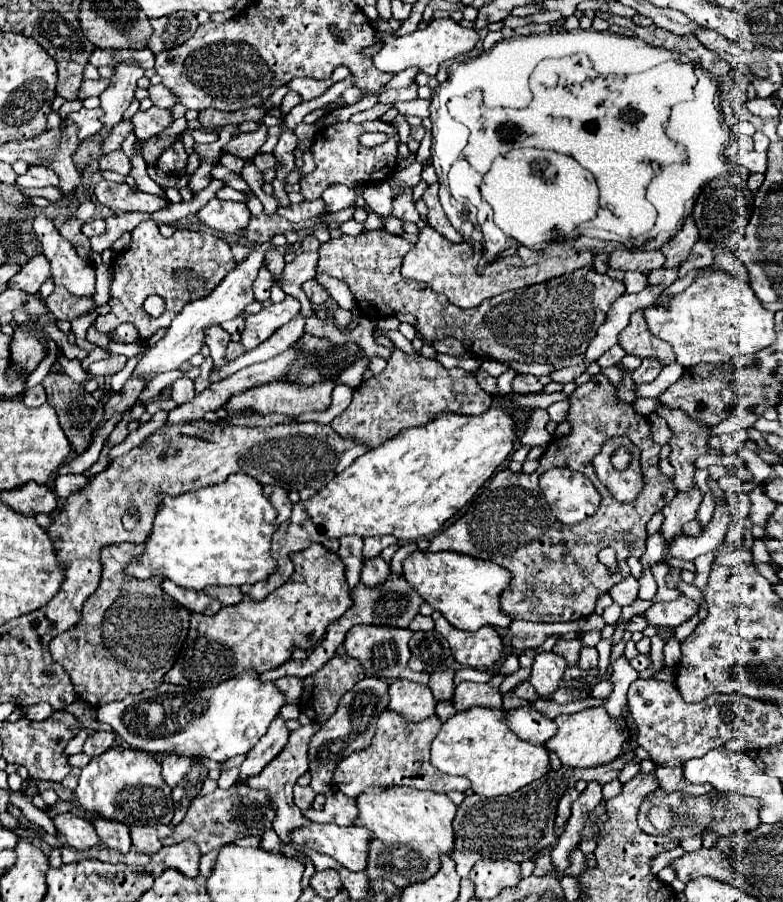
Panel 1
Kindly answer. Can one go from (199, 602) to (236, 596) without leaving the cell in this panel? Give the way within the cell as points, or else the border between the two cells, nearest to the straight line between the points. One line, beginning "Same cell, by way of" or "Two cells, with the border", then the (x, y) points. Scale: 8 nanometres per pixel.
Two cells, with the border (203, 591), (204, 593), (206, 593), (206, 595), (214, 597), (214, 599), (220, 601), (220, 603), (223, 606)

